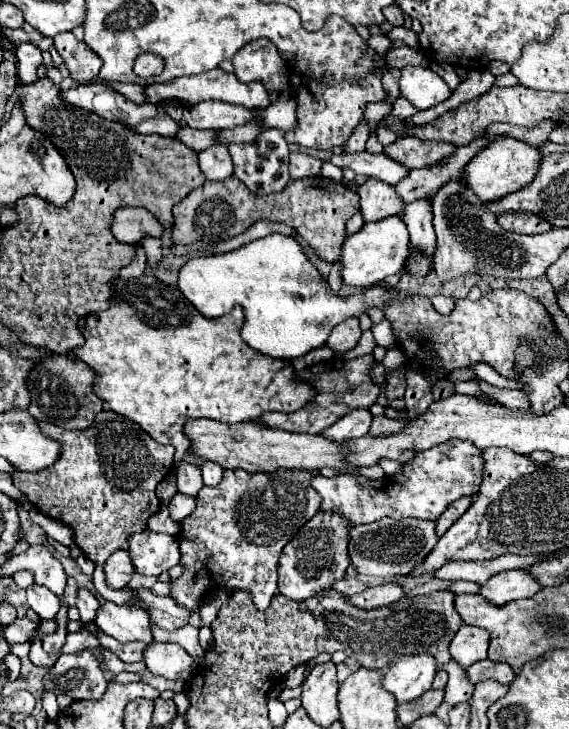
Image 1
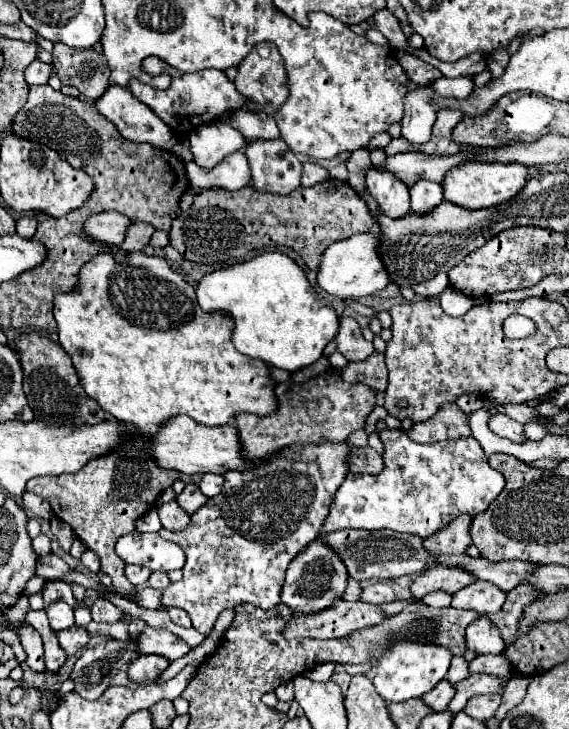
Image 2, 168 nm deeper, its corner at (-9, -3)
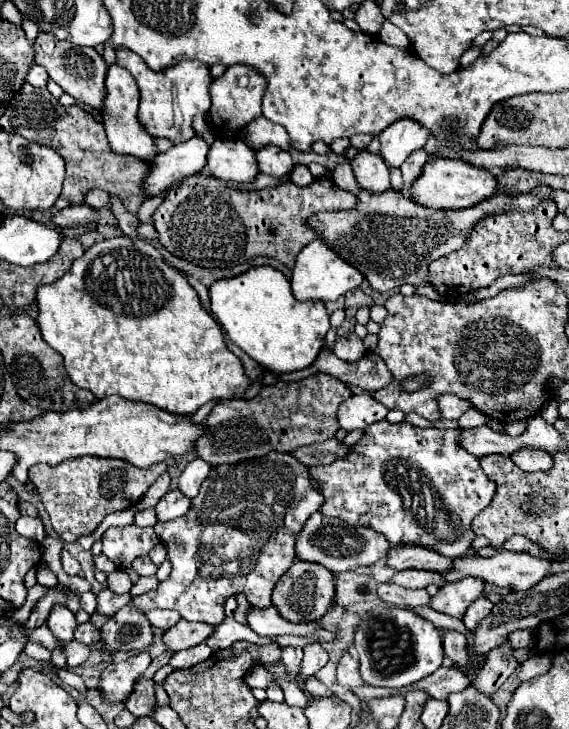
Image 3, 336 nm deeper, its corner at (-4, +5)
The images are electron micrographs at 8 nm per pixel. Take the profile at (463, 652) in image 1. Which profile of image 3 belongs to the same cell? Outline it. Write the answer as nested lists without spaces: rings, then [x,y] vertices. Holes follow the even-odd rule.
[[[482,597],[482,599],[478,599],[476,603],[472,603],[470,607],[468,607],[468,611],[464,613],[464,625],[472,631],[472,627],[476,627],[476,623],[480,623],[480,619],[486,619],[488,615],[490,615],[490,611],[492,611],[492,603],[486,599],[486,597]]]

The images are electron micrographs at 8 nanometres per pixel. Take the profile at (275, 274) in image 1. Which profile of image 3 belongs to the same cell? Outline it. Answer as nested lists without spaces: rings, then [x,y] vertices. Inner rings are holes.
[[[270,265],[252,267],[242,275],[214,281],[208,287],[208,293],[210,293],[212,313],[226,329],[228,339],[236,343],[244,353],[248,353],[256,363],[264,365],[268,371],[290,373],[290,371],[304,369],[314,363],[318,351],[324,347],[324,335],[330,329],[328,311],[324,303],[312,299],[308,303],[296,303],[296,299],[292,299],[292,287],[288,287],[286,275]]]

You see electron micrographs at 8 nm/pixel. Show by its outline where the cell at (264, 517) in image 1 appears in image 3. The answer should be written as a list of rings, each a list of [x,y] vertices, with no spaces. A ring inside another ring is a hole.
[[[272,451],[260,459],[248,459],[234,465],[218,465],[212,469],[212,475],[202,483],[200,493],[192,499],[192,507],[186,515],[156,523],[156,535],[166,541],[166,557],[172,563],[172,573],[162,581],[156,591],[132,597],[132,605],[150,613],[152,609],[176,609],[186,621],[200,621],[208,625],[218,625],[224,621],[224,603],[236,593],[244,593],[252,607],[270,607],[270,595],[276,581],[296,559],[296,535],[300,527],[310,519],[312,513],[324,503],[316,483],[308,475],[308,465],[300,463],[292,453]],[[212,557],[220,559],[220,565],[212,565]],[[228,563],[240,563],[236,575],[228,575]]]

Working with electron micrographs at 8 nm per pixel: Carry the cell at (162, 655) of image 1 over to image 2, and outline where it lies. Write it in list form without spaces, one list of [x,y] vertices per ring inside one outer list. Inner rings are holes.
[[[139,655],[127,669],[127,677],[133,683],[149,683],[155,681],[165,669],[167,669],[169,661],[161,659],[161,655]]]

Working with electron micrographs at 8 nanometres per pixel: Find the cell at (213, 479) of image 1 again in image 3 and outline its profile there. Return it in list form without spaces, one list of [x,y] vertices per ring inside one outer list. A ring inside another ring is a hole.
[[[198,457],[192,459],[192,461],[186,465],[186,469],[182,471],[182,475],[180,475],[178,489],[180,489],[186,497],[194,499],[194,497],[198,495],[198,491],[200,491],[202,481],[210,475],[210,471],[212,471],[212,465],[210,465],[210,463],[202,461],[202,459],[198,459]]]

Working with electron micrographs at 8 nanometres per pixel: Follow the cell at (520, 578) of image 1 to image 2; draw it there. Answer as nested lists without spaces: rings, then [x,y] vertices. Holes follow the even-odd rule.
[[[473,581],[469,587],[465,587],[453,595],[451,607],[471,609],[479,615],[491,615],[491,613],[501,611],[503,603],[505,603],[505,593],[497,591],[497,587],[493,587],[493,583]]]

